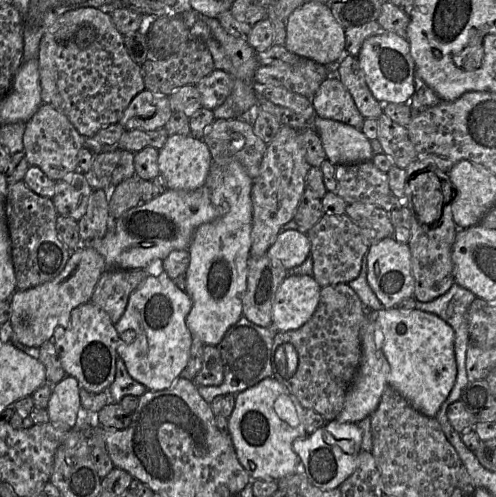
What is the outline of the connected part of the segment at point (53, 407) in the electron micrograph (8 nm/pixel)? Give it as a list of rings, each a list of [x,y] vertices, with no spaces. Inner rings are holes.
[[[68,375],[52,386],[51,397],[46,408],[50,422],[62,427],[76,427],[77,413],[81,407],[79,390],[77,379]]]

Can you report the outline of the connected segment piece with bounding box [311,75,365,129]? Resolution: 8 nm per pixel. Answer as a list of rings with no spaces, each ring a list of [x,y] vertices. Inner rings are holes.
[[[331,75],[322,83],[316,94],[311,97],[311,104],[316,116],[355,128],[360,129],[365,119],[350,92],[335,75]]]

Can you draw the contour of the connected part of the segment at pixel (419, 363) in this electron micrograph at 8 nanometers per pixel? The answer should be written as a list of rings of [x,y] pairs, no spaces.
[[[383,308],[375,311],[375,320],[384,335],[383,353],[389,363],[388,386],[394,388],[422,414],[435,417],[450,394],[456,378],[455,332],[442,318],[417,309]]]

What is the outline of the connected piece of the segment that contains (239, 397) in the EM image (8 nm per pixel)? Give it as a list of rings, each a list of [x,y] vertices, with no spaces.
[[[268,377],[254,386],[239,392],[235,395],[235,407],[232,413],[228,417],[228,435],[231,438],[232,444],[234,446],[237,458],[240,464],[245,468],[245,470],[249,473],[250,477],[253,480],[280,480],[286,476],[295,474],[299,471],[299,457],[293,449],[293,442],[301,437],[308,435],[305,427],[305,408],[300,404],[298,399],[287,389],[285,385],[280,383],[274,377]]]

